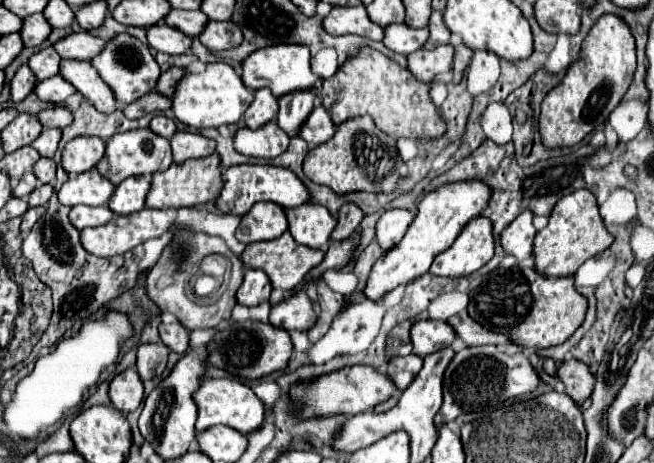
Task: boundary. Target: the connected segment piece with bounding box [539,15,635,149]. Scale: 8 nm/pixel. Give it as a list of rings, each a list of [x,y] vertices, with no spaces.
[[[605,15],[601,17],[593,29],[589,31],[589,35],[583,41],[583,51],[581,51],[581,61],[573,63],[567,71],[567,75],[563,77],[561,85],[555,87],[551,93],[547,93],[547,97],[541,103],[541,115],[539,115],[539,133],[541,133],[541,141],[547,149],[557,149],[557,147],[573,147],[579,141],[583,141],[595,127],[603,125],[607,115],[621,103],[623,95],[627,93],[631,81],[633,81],[633,73],[635,73],[635,39],[627,27],[627,23],[623,23],[623,19],[613,17],[613,15]]]

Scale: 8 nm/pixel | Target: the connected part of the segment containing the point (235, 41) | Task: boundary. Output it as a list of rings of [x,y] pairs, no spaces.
[[[211,21],[211,23],[207,23],[199,41],[211,53],[215,53],[215,51],[227,51],[227,49],[241,45],[243,35],[241,35],[241,29],[231,21],[227,21],[227,23],[225,21]]]

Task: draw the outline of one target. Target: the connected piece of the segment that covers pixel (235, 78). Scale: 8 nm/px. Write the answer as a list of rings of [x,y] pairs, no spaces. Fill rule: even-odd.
[[[211,63],[207,65],[207,69],[199,75],[195,73],[187,73],[175,91],[173,97],[173,113],[175,117],[193,129],[207,129],[207,127],[221,127],[221,125],[233,125],[237,123],[249,103],[253,101],[253,91],[249,91],[241,77],[233,71],[233,67],[229,67],[227,63]]]

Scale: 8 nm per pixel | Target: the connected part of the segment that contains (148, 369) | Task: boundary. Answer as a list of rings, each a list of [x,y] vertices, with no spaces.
[[[145,343],[137,347],[137,373],[139,377],[153,379],[165,371],[169,349],[163,343]]]

